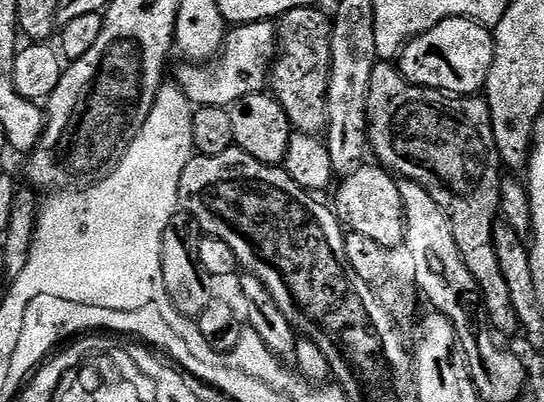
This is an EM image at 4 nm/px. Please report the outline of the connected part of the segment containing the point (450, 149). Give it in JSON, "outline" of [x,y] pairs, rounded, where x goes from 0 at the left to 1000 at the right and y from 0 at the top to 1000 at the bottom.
{"outline":[[[695,152],[680,197],[675,333],[682,381],[699,391],[695,403],[704,420],[776,458],[805,517],[820,527],[846,634],[890,739],[904,818],[954,823],[958,806],[938,706],[915,667],[904,595],[919,527],[923,405],[908,358],[895,251],[882,239],[840,239],[763,214],[739,192],[721,154]]]}

